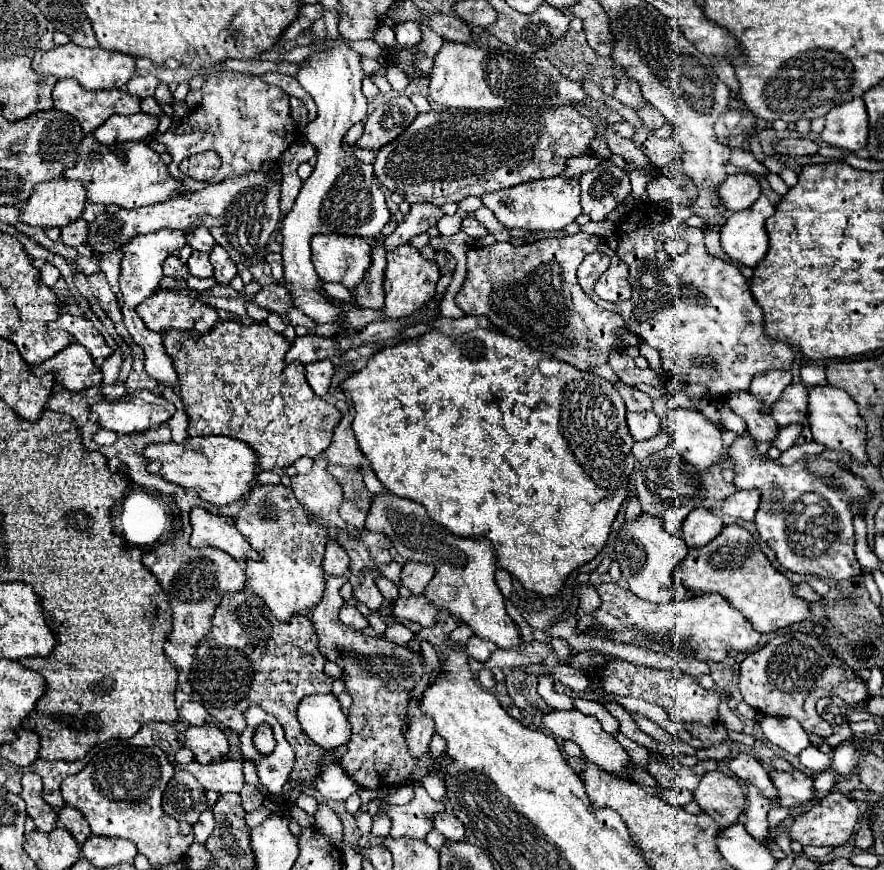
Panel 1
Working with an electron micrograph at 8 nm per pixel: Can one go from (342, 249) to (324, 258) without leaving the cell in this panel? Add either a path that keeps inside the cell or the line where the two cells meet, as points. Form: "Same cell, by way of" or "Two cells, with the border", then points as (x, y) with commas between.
Same cell, by way of (333, 254)

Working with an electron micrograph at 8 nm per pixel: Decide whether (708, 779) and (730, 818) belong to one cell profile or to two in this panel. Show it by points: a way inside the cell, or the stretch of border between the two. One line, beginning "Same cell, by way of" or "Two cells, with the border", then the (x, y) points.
Same cell, by way of (725, 797)

